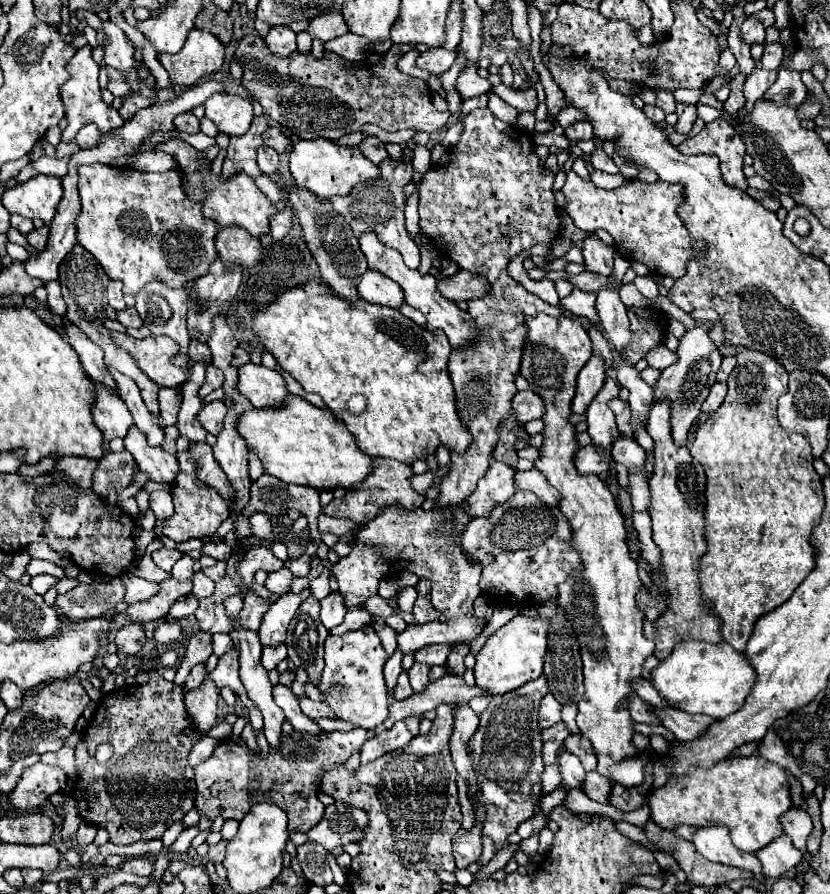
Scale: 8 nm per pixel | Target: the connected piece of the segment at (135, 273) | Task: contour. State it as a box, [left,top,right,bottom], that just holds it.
[76,163,218,295]

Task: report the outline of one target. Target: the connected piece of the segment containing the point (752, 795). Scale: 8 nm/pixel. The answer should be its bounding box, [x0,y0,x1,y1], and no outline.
[648,755,792,853]

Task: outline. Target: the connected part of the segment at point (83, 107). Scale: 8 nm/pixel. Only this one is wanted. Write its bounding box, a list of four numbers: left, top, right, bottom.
[60,45,124,141]

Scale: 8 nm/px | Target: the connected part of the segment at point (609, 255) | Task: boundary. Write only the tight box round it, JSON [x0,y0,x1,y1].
[582,235,616,277]

